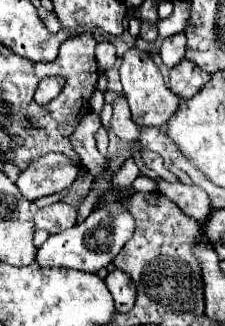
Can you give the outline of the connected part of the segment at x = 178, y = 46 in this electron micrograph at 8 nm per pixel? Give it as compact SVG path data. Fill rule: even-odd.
M184 33L166 37L160 47L160 57L162 57L164 65L168 65L168 67L174 67L176 63L180 63L184 59L184 53L186 53L186 35Z

